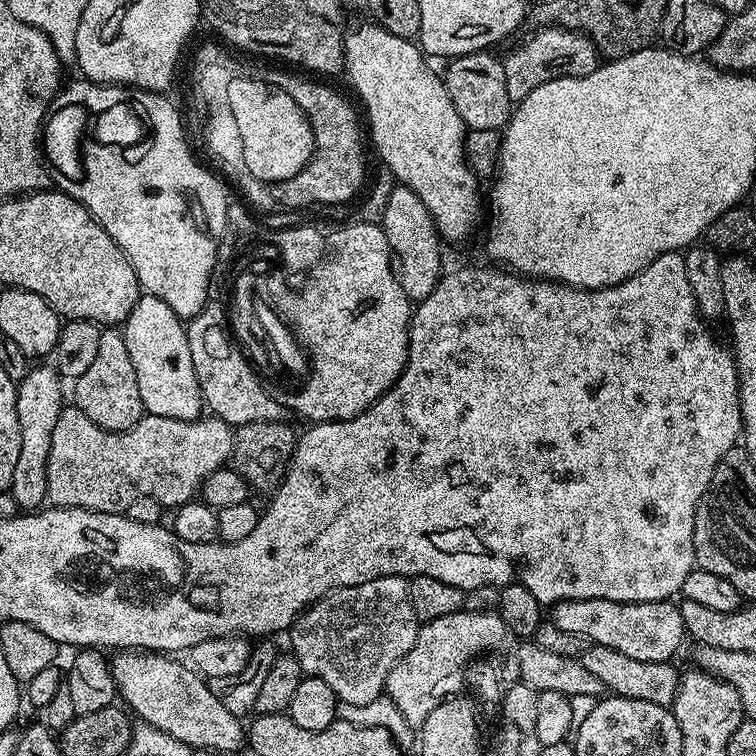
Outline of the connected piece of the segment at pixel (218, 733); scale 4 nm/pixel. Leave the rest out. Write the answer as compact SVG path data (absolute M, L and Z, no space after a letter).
M124 650L113 656L116 657L111 657L110 667L119 699L125 700L123 703L137 717L140 715L143 723L166 730L193 750L205 748L224 754L245 747L246 728L241 717L230 714L230 710L214 698L211 683L195 668L187 663L179 664L176 661L179 659L171 655L143 650Z

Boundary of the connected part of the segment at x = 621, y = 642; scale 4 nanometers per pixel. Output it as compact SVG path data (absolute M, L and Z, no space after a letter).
M602 598L559 600L551 605L550 623L569 634L582 634L592 644L610 646L618 654L639 658L641 662L671 661L672 655L686 640L684 623L679 607L672 600L654 602L610 602Z

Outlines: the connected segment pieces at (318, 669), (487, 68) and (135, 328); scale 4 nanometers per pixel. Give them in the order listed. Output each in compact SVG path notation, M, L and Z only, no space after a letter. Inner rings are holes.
M383 576L358 586L336 588L321 600L315 600L292 624L290 652L298 658L304 675L322 678L334 690L337 701L362 707L385 695L390 670L416 644L420 626L421 621L414 614L414 602L410 602L408 580L402 576Z
M485 50L451 57L447 61L448 69L442 72L446 94L450 94L450 102L454 102L454 110L458 110L458 118L462 118L465 129L500 132L512 117L514 102L506 91L504 61L499 55L492 54Z
M144 294L134 310L130 310L122 331L126 350L130 350L130 362L134 362L134 374L138 378L138 391L142 393L145 413L179 420L201 419L205 411L204 399L194 374L194 361L190 358L185 321L176 316L162 298Z

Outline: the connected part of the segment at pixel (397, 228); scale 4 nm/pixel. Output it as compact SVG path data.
M397 183L390 190L385 213L379 223L386 234L386 242L394 253L394 271L402 290L407 294L409 301L419 302L428 297L438 286L442 275L440 268L440 244L442 237L436 230L430 210L426 210L426 202L414 194L406 185Z

